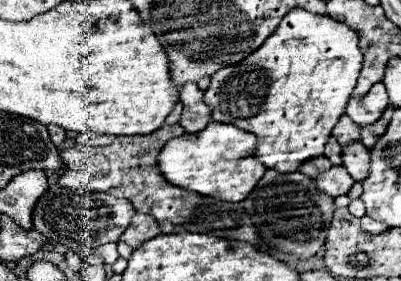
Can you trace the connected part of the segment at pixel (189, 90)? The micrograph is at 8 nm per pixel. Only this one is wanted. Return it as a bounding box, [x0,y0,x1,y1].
[179,82,211,134]

